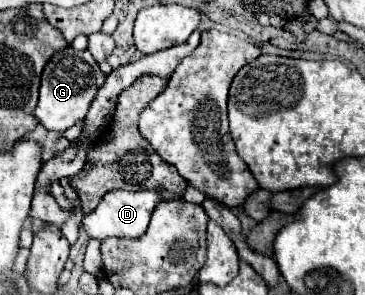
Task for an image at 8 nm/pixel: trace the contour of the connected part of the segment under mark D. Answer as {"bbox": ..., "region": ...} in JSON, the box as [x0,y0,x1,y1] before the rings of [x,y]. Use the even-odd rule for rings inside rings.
{"bbox":[82,190,162,238],"region":[[[110,190],[106,192],[106,196],[100,200],[100,204],[84,216],[82,226],[88,232],[90,238],[110,238],[110,236],[122,236],[122,238],[136,238],[142,236],[148,228],[150,222],[150,214],[154,212],[154,206],[160,202],[162,198],[154,192],[154,190]]]}

